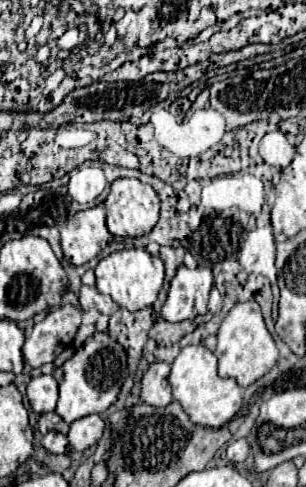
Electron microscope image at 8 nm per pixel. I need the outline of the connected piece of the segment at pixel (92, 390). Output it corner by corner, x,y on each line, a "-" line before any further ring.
97,332
91,340
87,340
87,344
83,344
83,348
75,352
71,360
53,372
53,378
59,384
59,402
55,412
67,424
89,414
103,414
117,400
119,388
125,380
125,364
127,354
123,348
109,334

